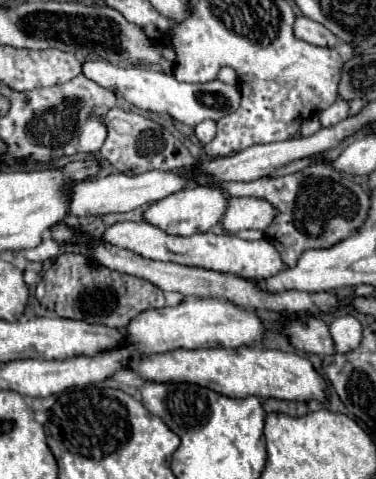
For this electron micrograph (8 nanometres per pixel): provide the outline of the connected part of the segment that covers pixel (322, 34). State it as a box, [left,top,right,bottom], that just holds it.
[294,17,338,47]

